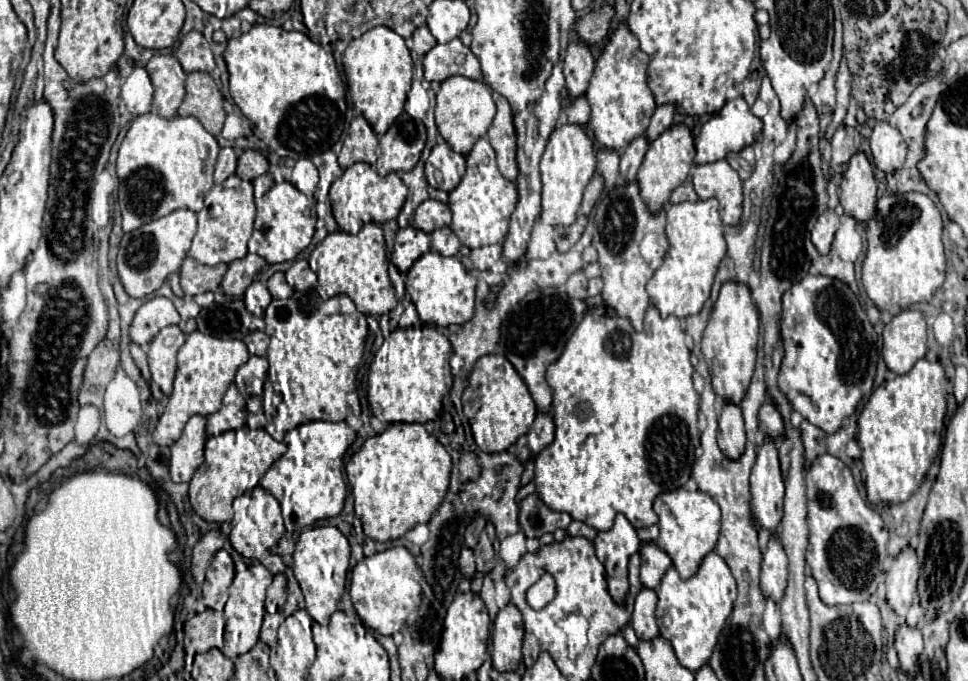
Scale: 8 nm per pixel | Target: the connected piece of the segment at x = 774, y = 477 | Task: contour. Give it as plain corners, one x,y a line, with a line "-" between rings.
767,436
763,444
757,448
757,462
751,472
751,508
753,508
753,518
757,526
769,528
771,532
779,526
783,518
783,478
781,478
781,468
779,468
779,452
777,452
777,442

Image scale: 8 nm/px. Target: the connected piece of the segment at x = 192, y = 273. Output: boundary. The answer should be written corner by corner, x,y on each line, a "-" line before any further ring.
185,258
181,266
181,288
185,296
195,296
203,292
215,292
227,272
227,264
203,266
193,258

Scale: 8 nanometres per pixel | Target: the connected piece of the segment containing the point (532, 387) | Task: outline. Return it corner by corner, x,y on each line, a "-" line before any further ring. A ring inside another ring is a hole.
545,288
529,292
517,306
513,306
501,324
501,354
515,366
527,384
537,410
543,414
551,410
551,390
545,382
545,370
561,356
567,340
575,332
575,326
579,326
583,320
585,312
587,304
583,300
569,298
563,288

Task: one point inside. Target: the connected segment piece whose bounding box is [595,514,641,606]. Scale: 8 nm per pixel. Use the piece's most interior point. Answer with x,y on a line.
614,547

